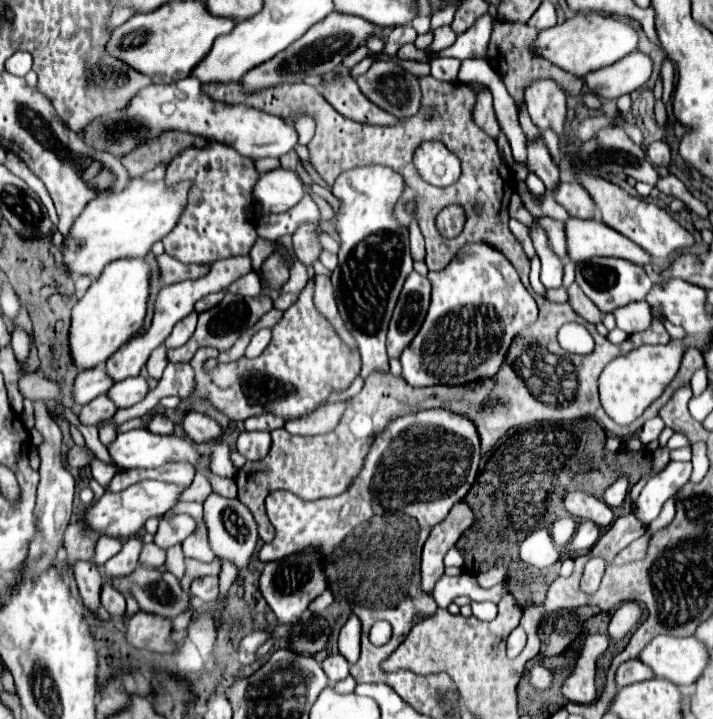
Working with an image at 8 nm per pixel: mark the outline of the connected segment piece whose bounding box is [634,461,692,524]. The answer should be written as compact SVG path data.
M670 461L664 471L660 471L656 477L652 477L640 497L634 503L634 515L643 523L650 524L656 519L668 497L672 497L688 479L692 473L692 463L678 463Z

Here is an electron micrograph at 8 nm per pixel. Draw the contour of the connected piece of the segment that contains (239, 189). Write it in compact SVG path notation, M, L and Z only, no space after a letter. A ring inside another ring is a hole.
M208 139L202 149L188 147L178 153L168 165L166 185L172 187L185 179L192 179L194 185L178 225L162 239L166 253L182 263L214 263L232 255L248 255L258 239L250 211L254 205L252 189L260 175L252 159L212 139Z

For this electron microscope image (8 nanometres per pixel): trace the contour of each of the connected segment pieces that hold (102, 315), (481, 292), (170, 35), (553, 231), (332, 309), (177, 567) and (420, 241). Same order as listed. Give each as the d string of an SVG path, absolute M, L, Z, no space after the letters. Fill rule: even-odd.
M144 257L118 259L104 267L102 275L90 285L86 295L72 309L70 349L72 361L78 369L92 369L104 365L112 353L118 351L136 331L142 329L150 295L150 265Z
M484 243L464 245L446 269L430 271L428 279L432 283L432 303L418 335L400 355L402 377L412 387L468 385L478 379L492 379L500 371L516 335L536 321L538 307L534 297L520 283L512 263L500 251L490 249Z
M172 1L172 3L166 3L150 13L136 13L124 25L116 27L110 41L108 41L108 51L114 57L128 63L130 67L138 69L140 73L150 75L154 83L170 83L170 81L178 81L178 79L188 77L194 71L194 67L200 63L200 59L204 55L208 55L214 39L220 35L228 35L234 27L236 27L236 19L214 17L206 9L204 1Z
M542 217L540 219L542 227L548 231L548 239L550 239L550 247L554 249L554 253L564 259L566 257L566 233L564 233L564 223L550 219L550 217Z
M316 275L314 281L316 281L314 305L316 305L318 313L322 313L322 315L332 323L332 327L336 329L336 333L340 335L340 339L342 339L350 349L356 349L354 337L346 331L346 327L342 325L342 319L340 319L340 315L338 315L338 307L336 307L334 291L332 291L332 285L330 285L330 277L326 277L326 275Z
M174 545L170 547L168 551L168 557L166 557L166 567L170 573L174 573L178 579L184 575L184 555L182 555L182 545Z
M412 219L410 223L410 249L412 249L414 259L424 259L424 237L420 233L416 219Z

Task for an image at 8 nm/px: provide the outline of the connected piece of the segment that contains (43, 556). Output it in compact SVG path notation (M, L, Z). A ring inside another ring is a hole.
M34 401L36 409L36 429L44 435L44 445L40 447L40 485L38 485L38 501L36 501L36 521L40 527L40 535L36 541L30 545L30 555L28 555L28 573L40 573L52 565L52 559L56 557L58 547L62 545L62 535L64 529L68 527L72 519L72 503L74 503L74 493L76 493L76 481L72 473L64 467L62 457L60 457L60 441L62 441L62 431L58 421L50 415L48 407L42 401Z

